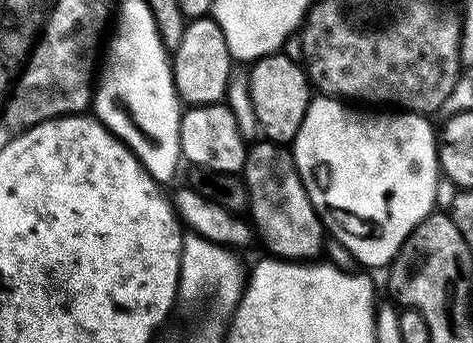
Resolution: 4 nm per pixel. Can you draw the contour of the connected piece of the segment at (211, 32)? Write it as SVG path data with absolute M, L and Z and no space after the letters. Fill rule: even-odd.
M214 17L194 18L187 22L185 32L181 36L181 40L177 44L177 48L173 51L173 61L171 64L171 75L175 81L175 91L179 93L180 103L192 106L214 106L222 103L227 97L228 86L232 82L233 59L229 48L225 44L225 32L221 32L221 28L215 23Z

